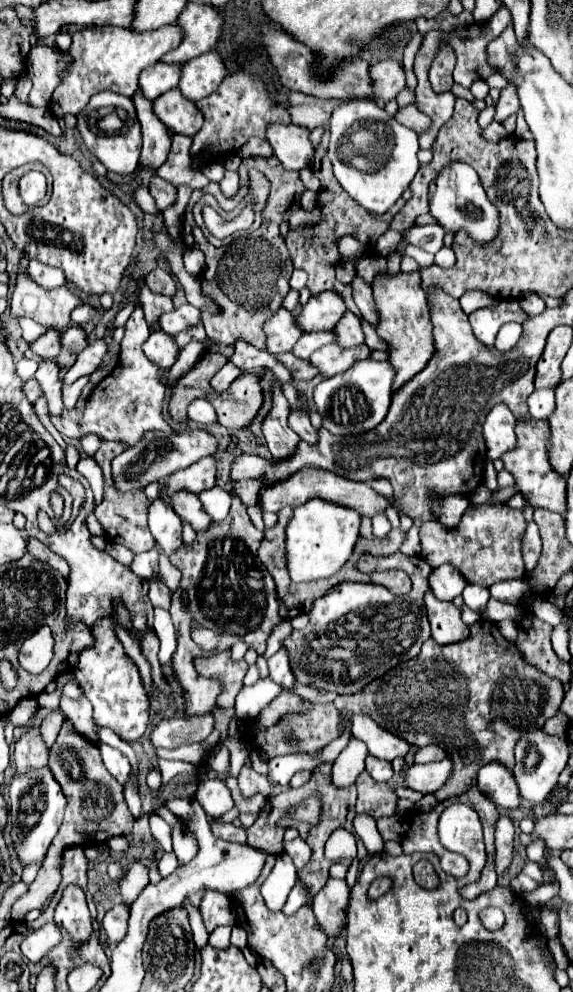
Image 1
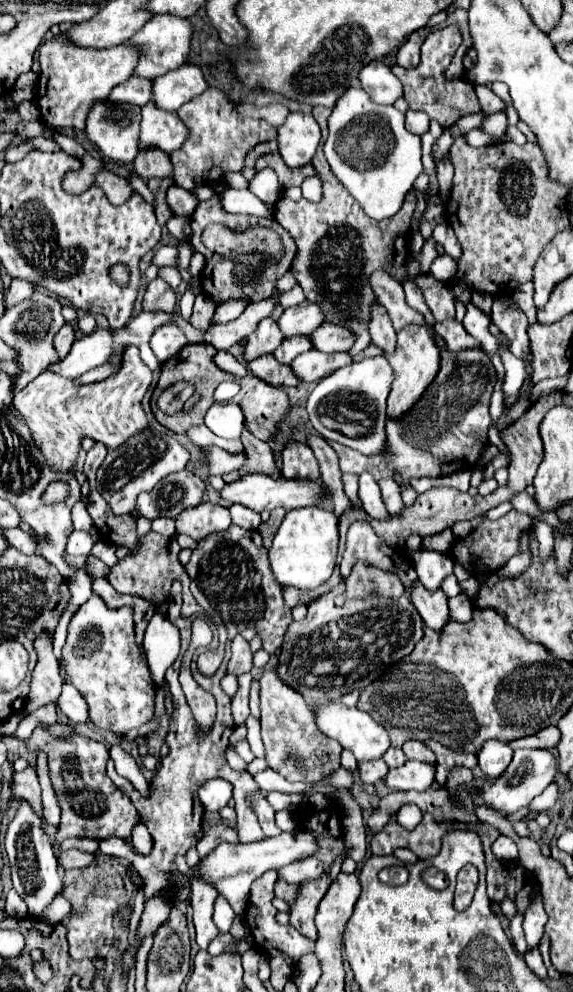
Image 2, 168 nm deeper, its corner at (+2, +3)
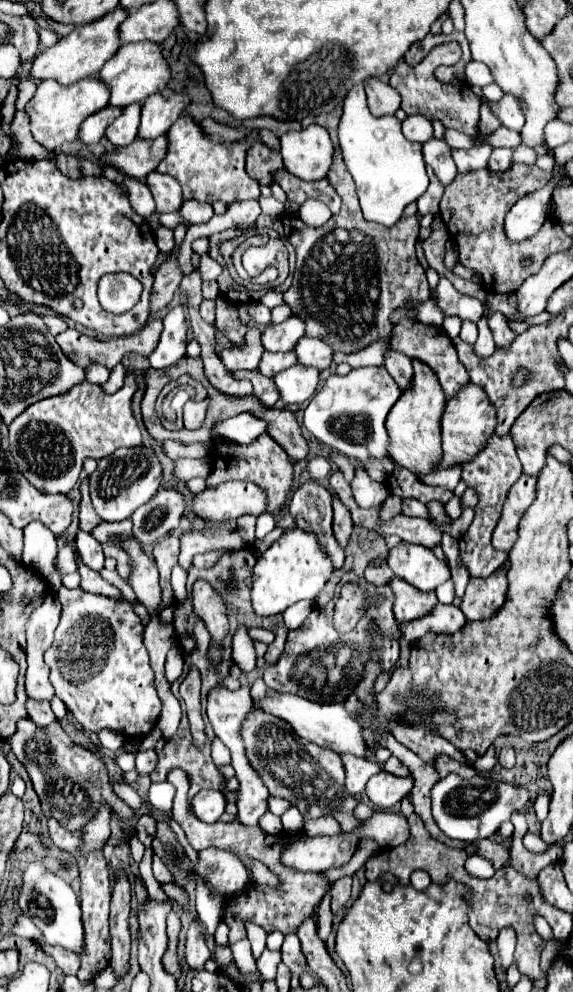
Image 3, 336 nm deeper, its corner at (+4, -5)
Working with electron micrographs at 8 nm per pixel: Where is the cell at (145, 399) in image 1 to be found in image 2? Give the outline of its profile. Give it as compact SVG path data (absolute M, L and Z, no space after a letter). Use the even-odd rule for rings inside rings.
M126 346L122 366L110 378L88 386L76 386L68 378L42 372L32 382L28 382L26 388L14 394L12 404L30 426L32 438L42 448L48 464L54 470L72 470L82 436L104 442L108 448L118 448L130 436L148 428L142 398L150 384L152 372L140 360L140 350L136 346Z

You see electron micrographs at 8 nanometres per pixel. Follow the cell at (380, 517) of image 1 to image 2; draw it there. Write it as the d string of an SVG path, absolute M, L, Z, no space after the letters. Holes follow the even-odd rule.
M364 472L360 476L360 500L364 504L364 512L374 518L374 520L382 520L386 522L390 518L384 502L382 502L382 494L380 494L380 486L378 482L368 474Z

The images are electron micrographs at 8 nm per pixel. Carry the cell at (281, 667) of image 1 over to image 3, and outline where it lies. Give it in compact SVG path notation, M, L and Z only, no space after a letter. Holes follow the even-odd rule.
M264 712L248 714L240 726L240 736L246 746L248 762L260 774L270 796L290 800L306 820L320 818L322 814L334 816L342 826L342 832L352 832L364 824L364 820L358 820L354 816L354 808L358 806L358 802L354 802L356 798L352 796L352 800L346 800L348 796L344 788L344 766L336 752L302 740L296 736L296 732L292 732L288 724Z

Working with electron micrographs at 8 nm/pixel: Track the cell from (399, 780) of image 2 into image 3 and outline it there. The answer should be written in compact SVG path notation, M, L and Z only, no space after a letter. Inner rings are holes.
M382 770L368 780L366 794L376 808L390 810L396 802L400 802L412 790L412 786L414 786L412 778L398 778Z

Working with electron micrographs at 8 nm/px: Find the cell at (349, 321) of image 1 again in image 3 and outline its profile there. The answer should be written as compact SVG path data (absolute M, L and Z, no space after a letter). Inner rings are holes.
M304 336L296 344L294 352L296 352L298 364L310 366L316 370L326 370L332 362L332 354L334 354L334 350L328 348L328 344L324 344L324 340L316 340L316 338L308 338L308 336Z

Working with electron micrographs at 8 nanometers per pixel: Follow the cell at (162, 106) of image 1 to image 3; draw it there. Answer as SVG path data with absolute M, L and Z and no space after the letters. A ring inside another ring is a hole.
M166 136L156 140L134 140L128 146L106 152L102 156L102 164L116 168L130 178L144 178L156 170L158 162L164 158L166 148Z

